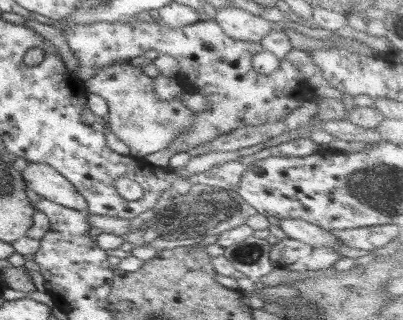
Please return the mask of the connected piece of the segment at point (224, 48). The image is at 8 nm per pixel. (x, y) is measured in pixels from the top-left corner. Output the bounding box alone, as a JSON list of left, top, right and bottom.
[54,18,318,168]

